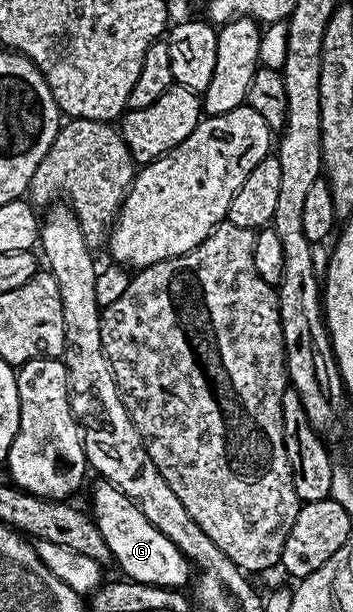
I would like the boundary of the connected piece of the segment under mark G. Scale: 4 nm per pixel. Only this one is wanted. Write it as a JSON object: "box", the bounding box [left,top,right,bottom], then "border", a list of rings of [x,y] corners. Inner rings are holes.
{"box":[92,480,192,588],"border":[[[105,480],[95,483],[92,517],[100,536],[104,536],[104,544],[108,544],[113,565],[118,565],[131,582],[171,588],[189,587],[192,582],[190,559],[184,557],[180,548],[176,548],[176,544],[172,544],[172,540],[168,540],[168,536],[164,536],[164,532],[160,532],[144,512],[140,512],[140,508],[136,508],[134,501],[124,496],[124,492]]]}

